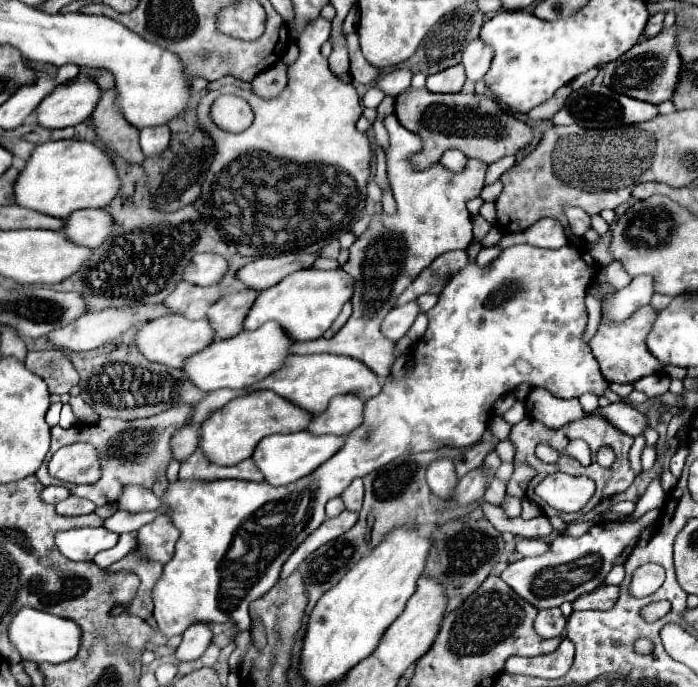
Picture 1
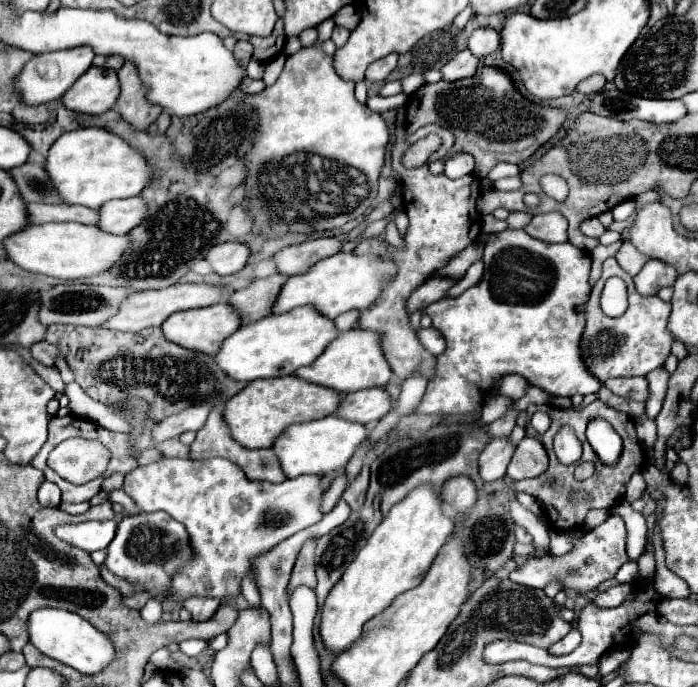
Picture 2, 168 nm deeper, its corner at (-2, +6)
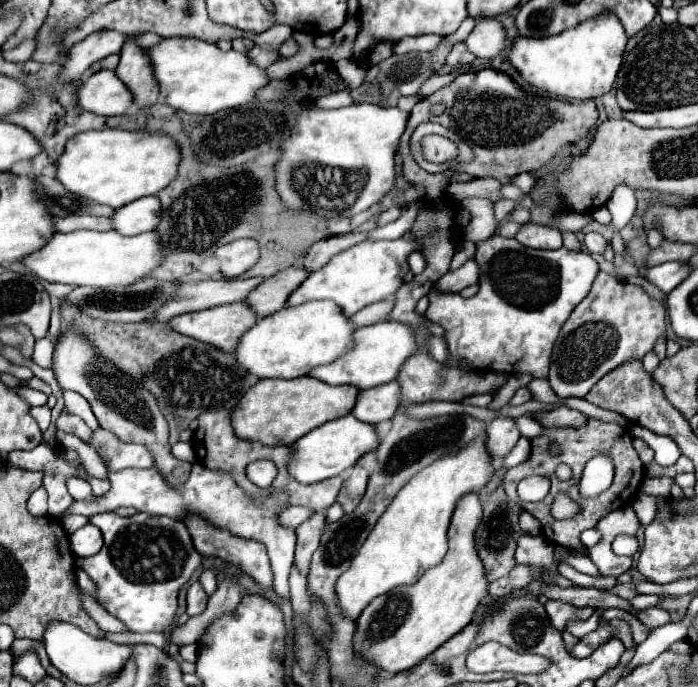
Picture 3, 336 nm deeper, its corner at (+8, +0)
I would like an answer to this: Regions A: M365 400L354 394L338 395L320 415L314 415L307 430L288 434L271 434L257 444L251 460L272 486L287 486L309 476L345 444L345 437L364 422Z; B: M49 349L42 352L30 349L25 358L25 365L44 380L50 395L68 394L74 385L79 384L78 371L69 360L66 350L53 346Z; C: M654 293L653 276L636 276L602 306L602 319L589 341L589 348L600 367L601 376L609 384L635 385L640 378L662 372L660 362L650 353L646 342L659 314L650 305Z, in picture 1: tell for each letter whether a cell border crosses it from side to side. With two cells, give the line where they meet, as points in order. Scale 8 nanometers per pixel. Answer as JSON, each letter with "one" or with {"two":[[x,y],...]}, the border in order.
{"A":{"two":[[306,430],[317,434],[345,436]]},"B":"one","C":{"two":[[649,305],[646,304],[639,307],[626,319],[619,322],[609,322],[602,318]]}}

